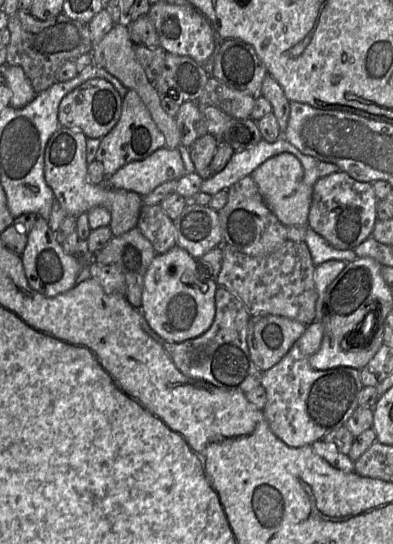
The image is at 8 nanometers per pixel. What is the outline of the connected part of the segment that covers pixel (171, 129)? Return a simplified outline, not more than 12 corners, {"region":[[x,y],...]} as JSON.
{"region":[[129,22],[93,45],[92,62],[134,90],[165,147],[178,148],[176,120],[138,62]]}

